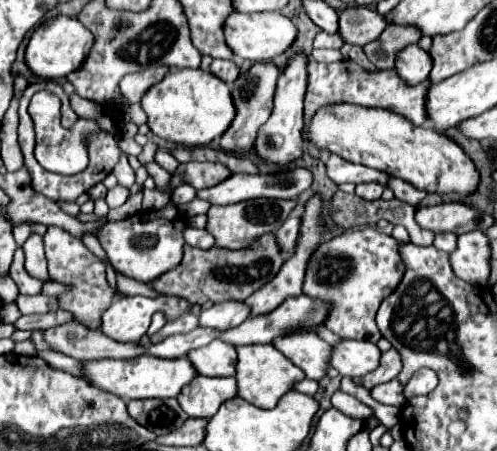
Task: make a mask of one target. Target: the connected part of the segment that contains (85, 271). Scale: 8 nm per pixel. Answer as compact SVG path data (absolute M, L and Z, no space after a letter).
M55 225L47 227L43 241L45 241L47 263L49 263L49 277L59 283L69 283L65 279L69 279L69 275L71 275L69 285L73 289L69 293L59 295L59 307L71 311L75 321L79 321L87 327L93 327L93 329L99 327L101 315L113 303L113 293L115 293L115 289L111 289L105 281L105 265L85 247L85 243L79 237L71 237L65 229L59 229Z

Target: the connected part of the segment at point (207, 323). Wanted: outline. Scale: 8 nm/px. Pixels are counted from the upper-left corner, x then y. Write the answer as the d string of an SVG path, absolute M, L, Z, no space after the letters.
M223 301L213 305L211 309L205 309L199 317L201 327L217 327L217 329L229 329L239 323L243 323L251 315L251 309L243 301Z

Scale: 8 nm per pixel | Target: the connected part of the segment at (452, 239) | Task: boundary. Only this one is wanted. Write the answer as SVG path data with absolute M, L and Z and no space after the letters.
M439 233L435 235L435 243L433 243L437 249L445 251L445 253L453 253L457 249L457 235L453 233Z

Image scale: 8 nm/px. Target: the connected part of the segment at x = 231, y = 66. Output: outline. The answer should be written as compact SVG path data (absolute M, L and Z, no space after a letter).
M215 59L211 63L211 73L215 73L219 79L223 79L225 83L233 83L239 75L239 65L235 61L227 61L227 59Z

